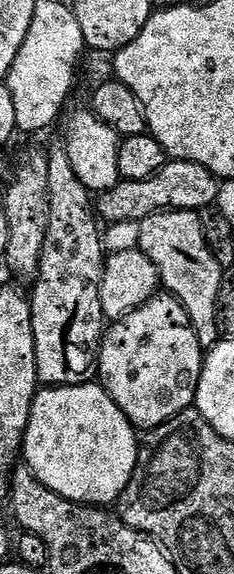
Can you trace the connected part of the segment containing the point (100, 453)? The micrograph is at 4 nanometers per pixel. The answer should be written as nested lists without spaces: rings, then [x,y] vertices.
[[[91,382],[56,388],[46,386],[32,402],[32,414],[28,418],[28,430],[22,443],[25,467],[48,490],[60,494],[77,504],[110,506],[117,501],[128,486],[136,470],[140,436],[128,417],[116,406],[101,383]]]

